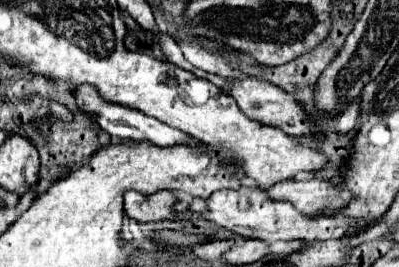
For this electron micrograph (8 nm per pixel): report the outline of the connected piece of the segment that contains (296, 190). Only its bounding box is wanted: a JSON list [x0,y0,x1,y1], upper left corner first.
[267,177,355,213]

